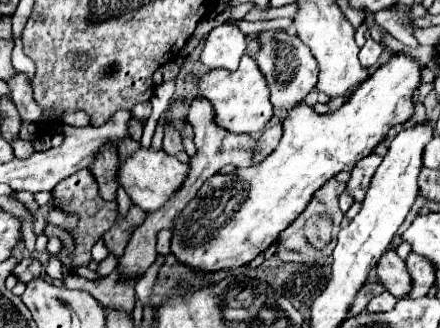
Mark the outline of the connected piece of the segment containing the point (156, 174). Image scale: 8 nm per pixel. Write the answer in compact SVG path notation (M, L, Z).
M152 146L138 148L134 154L130 154L118 166L118 174L116 174L120 188L124 188L130 200L146 212L154 212L160 206L164 206L172 196L172 192L176 192L182 186L186 176L188 176L188 164L182 164L176 156L170 156L164 150L156 150Z

